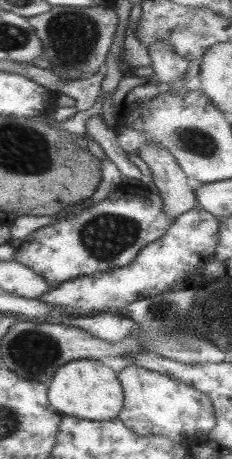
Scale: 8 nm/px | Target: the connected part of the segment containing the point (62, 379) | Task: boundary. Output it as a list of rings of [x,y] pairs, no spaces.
[[[72,360],[58,366],[46,385],[46,399],[61,415],[79,420],[115,419],[122,407],[123,393],[116,373],[98,360]]]

